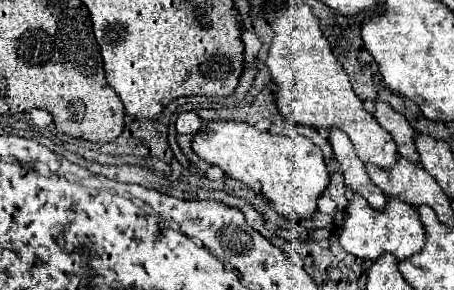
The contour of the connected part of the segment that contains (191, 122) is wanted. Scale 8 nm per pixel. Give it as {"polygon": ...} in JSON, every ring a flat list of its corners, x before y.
{"polygon":[[184,111,178,115,178,121,176,121,178,133,198,133,200,127,202,127,202,119,198,117,198,113]]}

